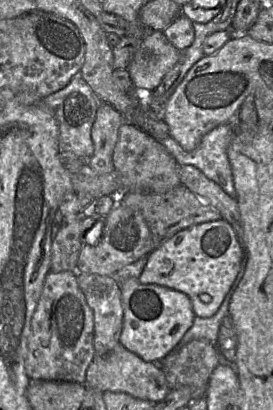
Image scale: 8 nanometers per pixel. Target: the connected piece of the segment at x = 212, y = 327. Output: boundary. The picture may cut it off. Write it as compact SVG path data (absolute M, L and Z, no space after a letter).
M236 282L233 283L231 289L229 290L228 294L227 294L226 297L224 298L224 301L223 301L222 305L220 306L220 308L217 310L217 312L216 312L215 314L213 314L213 315L210 316L210 317L199 317L199 316L195 316L191 328L184 334L184 336L182 337L181 341L178 343L178 345L177 345L176 348L181 348L181 347L183 347L184 345L186 345L187 343L189 343L189 342L191 342L191 341L193 341L193 340L205 340L205 341L211 343L212 345L215 345L215 347L216 347L216 342L217 342L217 338L218 338L218 332L219 332L219 328L220 328L220 324L221 324L221 322L222 322L222 319L223 319L225 316L230 316L230 314L229 314L229 304L230 304L231 297L232 297L233 293L234 293L234 291L232 291L232 288L233 288L233 286L235 285L235 283L236 283Z

